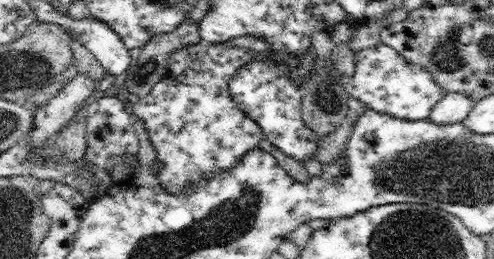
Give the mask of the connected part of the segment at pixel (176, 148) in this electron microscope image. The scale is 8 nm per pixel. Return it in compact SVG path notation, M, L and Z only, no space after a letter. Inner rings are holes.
M203 40L194 45L184 45L170 53L164 77L156 82L149 95L134 105L131 117L133 120L138 118L143 121L148 130L149 139L157 152L156 161L161 164L156 177L162 188L172 194L179 194L204 176L209 178L215 173L234 167L248 151L260 147L259 143L263 138L262 129L232 102L229 81L237 69L268 54L267 50L256 53L251 49L247 51L235 45L227 45L227 42L207 43Z

